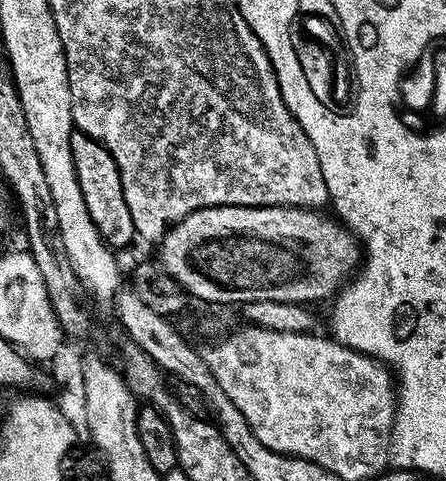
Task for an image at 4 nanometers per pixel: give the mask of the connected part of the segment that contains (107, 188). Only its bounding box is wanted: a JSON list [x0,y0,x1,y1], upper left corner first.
[71,129,137,249]

